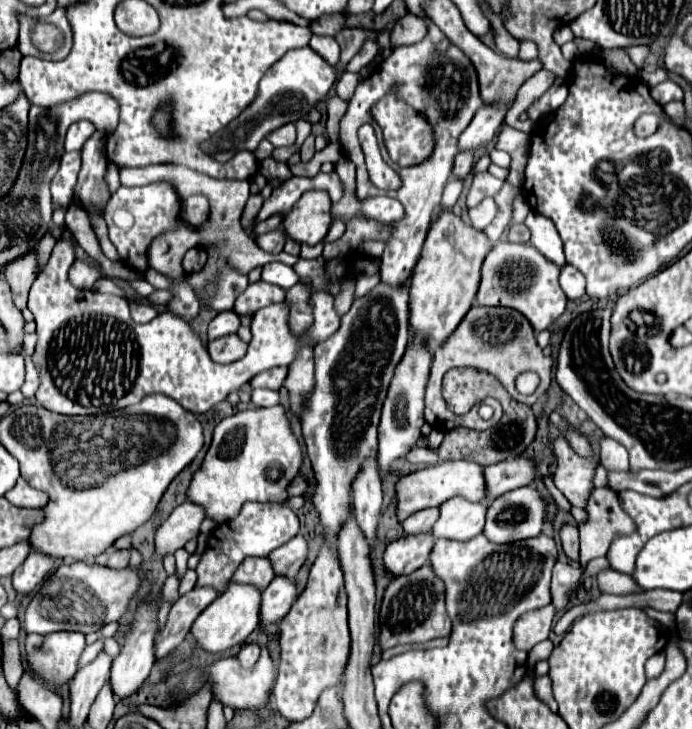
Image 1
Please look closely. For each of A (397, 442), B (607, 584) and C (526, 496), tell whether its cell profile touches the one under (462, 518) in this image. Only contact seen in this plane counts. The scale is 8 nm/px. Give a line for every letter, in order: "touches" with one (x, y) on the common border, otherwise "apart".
A: apart
B: apart
C: touches (484, 518)

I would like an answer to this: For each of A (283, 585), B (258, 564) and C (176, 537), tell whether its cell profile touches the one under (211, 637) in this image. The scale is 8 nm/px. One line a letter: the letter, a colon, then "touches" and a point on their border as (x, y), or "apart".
A: touches (259, 609)
B: touches (247, 583)
C: apart

